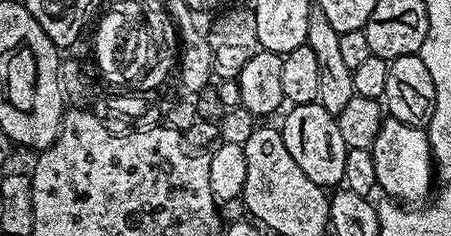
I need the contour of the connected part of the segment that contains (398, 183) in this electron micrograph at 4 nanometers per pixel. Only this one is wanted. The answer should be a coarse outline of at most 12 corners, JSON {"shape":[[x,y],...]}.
{"shape":[[384,119],[371,144],[383,196],[419,206],[433,192],[426,131]]}

